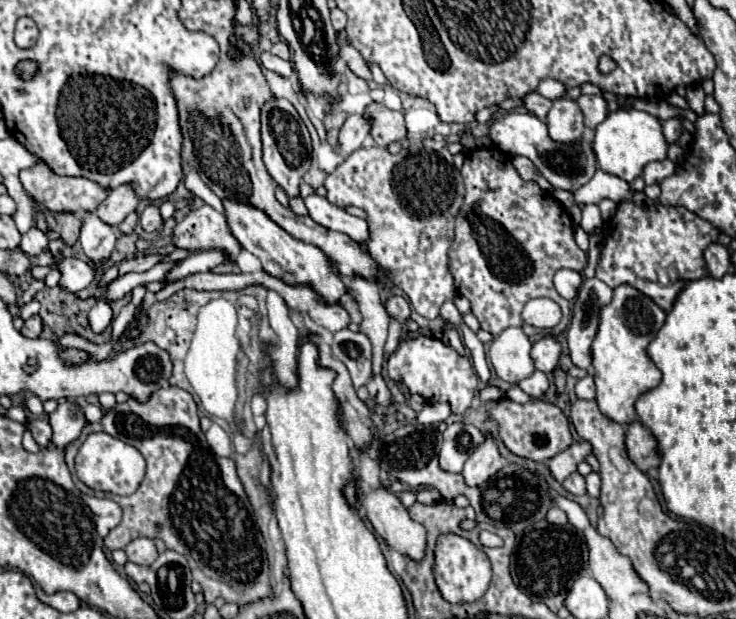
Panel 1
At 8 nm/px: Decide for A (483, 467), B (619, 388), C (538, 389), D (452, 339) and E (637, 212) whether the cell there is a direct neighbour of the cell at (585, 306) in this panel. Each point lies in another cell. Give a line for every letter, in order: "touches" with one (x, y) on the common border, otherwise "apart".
A: apart
B: touches (597, 328)
C: apart
D: apart
E: touches (604, 282)

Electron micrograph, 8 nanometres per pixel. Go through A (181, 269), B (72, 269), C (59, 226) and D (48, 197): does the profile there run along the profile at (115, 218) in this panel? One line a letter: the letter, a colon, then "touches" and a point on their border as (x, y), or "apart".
A: apart
B: apart
C: apart
D: touches (101, 201)

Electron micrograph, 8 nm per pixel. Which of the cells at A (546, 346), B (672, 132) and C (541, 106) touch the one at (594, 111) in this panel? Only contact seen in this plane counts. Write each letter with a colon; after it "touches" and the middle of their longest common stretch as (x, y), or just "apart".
A: apart
B: apart
C: apart

